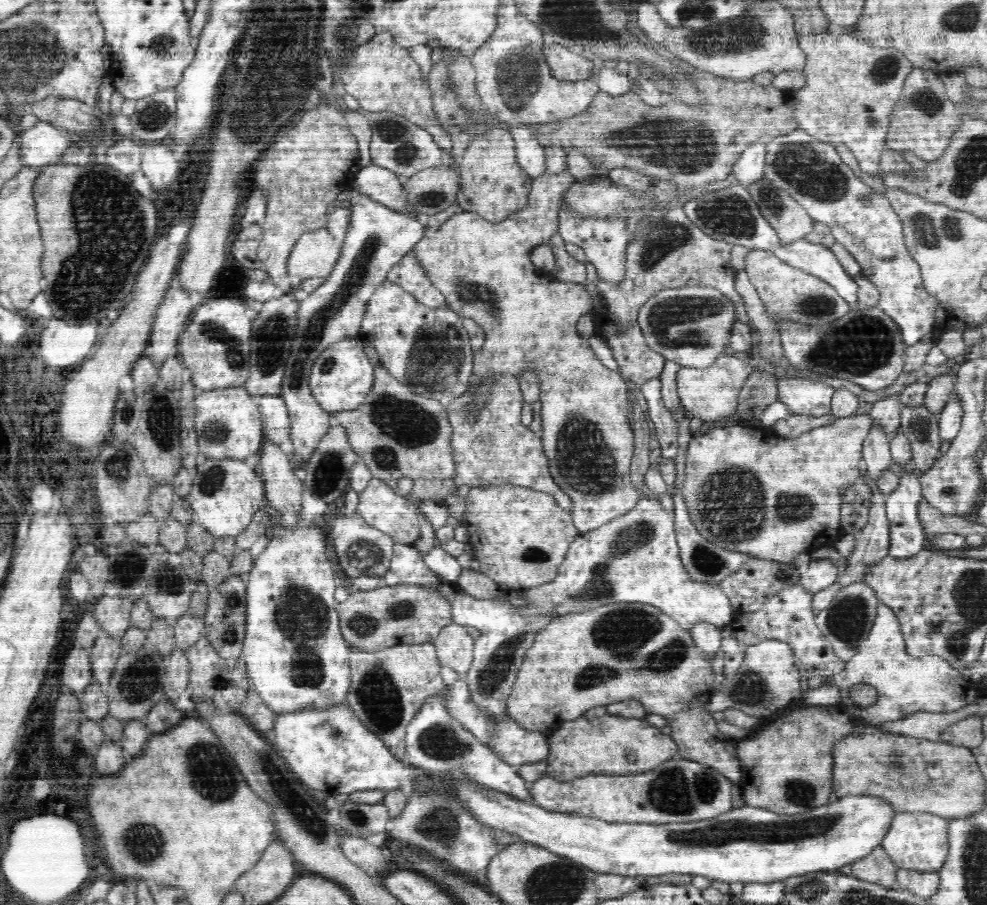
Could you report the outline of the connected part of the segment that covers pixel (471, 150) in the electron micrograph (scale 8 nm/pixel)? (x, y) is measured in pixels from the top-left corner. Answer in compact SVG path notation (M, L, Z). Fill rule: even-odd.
M488 128L470 141L460 157L462 190L457 196L459 211L475 212L491 223L502 223L527 207L533 178L516 160L515 142L503 128Z

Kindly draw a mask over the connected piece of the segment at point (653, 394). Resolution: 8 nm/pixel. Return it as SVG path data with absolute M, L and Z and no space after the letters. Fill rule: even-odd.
M659 377L650 378L641 386L641 391L647 400L648 414L655 428L656 440L660 443L661 458L667 458L675 463L679 448L677 424L671 412L664 406Z

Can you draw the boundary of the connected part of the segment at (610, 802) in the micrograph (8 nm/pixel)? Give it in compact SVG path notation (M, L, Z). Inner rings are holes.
M679 757L664 761L652 770L629 775L588 775L570 782L542 777L530 785L531 797L542 808L594 817L609 823L690 823L723 815L733 808L733 782L699 761Z

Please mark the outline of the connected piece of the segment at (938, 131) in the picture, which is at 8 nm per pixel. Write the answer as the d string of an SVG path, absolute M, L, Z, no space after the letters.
M913 69L906 77L894 110L890 114L890 127L885 146L899 153L910 151L922 160L938 160L948 146L950 138L962 124L961 111L945 93L944 81L928 69Z

